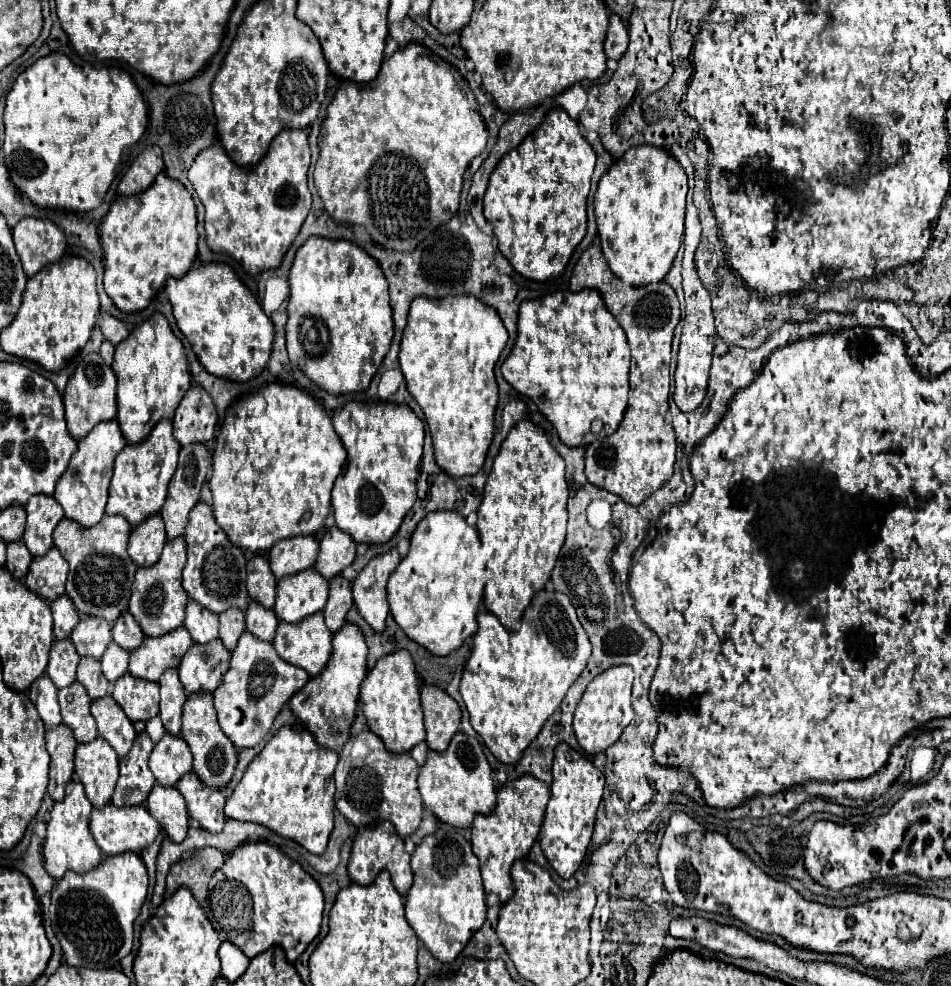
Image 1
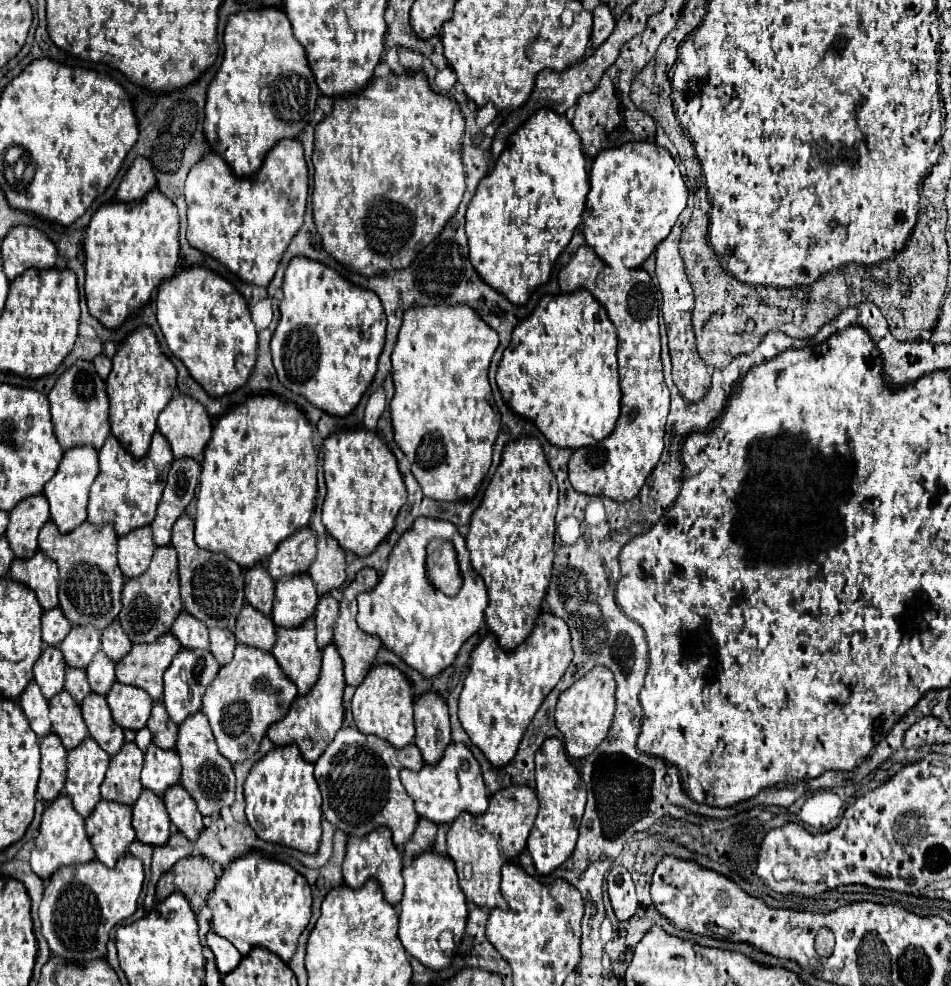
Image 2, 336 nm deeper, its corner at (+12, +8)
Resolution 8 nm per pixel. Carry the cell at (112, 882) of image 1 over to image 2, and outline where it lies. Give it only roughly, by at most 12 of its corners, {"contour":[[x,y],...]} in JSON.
{"contour":[[142,862],[58,868],[40,902],[52,954],[104,958],[136,912]]}

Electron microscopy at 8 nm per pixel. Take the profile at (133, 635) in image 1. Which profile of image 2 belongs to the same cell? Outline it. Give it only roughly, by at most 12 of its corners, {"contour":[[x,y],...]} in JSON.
{"contour":[[118,620],[102,632],[102,650],[118,662],[132,648]]}

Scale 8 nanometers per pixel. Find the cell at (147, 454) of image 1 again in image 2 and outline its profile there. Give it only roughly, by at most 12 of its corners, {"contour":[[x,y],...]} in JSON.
{"contour":[[154,432],[144,458],[114,436],[100,448],[88,520],[124,536],[154,520],[170,442]]}

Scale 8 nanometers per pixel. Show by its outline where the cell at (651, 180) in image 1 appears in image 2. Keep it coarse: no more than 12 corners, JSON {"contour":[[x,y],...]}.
{"contour":[[666,148],[600,152],[586,244],[640,268],[686,208]]}

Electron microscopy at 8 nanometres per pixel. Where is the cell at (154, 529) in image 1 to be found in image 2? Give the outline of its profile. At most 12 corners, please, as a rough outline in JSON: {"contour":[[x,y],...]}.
{"contour":[[150,526],[118,540],[118,564],[126,578],[142,574],[156,544]]}

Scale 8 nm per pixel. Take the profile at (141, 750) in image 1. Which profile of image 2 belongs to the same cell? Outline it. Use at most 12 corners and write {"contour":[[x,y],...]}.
{"contour":[[126,742],[110,760],[102,798],[132,806],[144,752]]}

